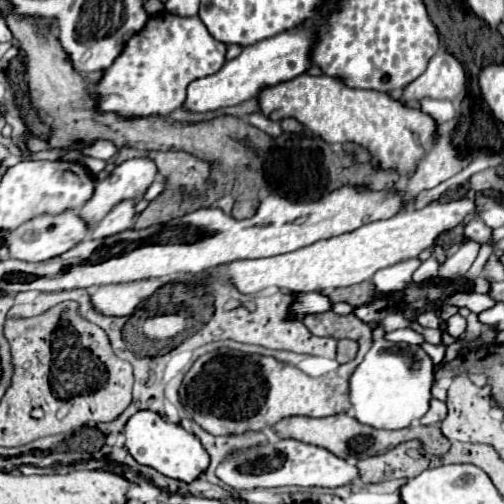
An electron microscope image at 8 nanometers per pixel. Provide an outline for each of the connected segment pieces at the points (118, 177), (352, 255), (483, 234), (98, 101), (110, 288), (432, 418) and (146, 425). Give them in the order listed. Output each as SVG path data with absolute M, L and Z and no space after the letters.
M127 160L119 164L109 178L97 182L95 194L79 210L79 218L89 222L89 230L101 222L101 218L123 200L143 198L145 190L157 178L157 166L153 160Z
M469 196L451 202L433 202L421 210L403 210L393 218L365 224L349 234L325 238L301 250L293 250L289 254L259 260L235 260L225 270L221 270L221 276L235 282L235 286L243 294L257 294L269 286L277 286L281 290L297 294L297 292L325 292L339 286L359 284L371 280L373 274L381 268L393 266L409 258L417 258L423 250L433 248L443 232L453 230L473 210L475 198Z
M471 220L465 228L463 228L463 234L473 240L473 242L479 242L479 244L485 244L491 240L493 236L493 230L483 222L483 220Z
M165 10L157 12L133 34L133 38L129 38L129 42L125 42L121 54L103 72L89 98L95 102L95 112L99 114L113 112L124 118L167 118L183 104L191 80L215 74L225 64L225 50L227 46L223 42L209 38L201 18L183 18Z
M153 278L129 284L107 284L91 292L95 308L107 316L131 316L149 296L157 292L167 280Z
M433 398L429 412L421 418L421 424L439 424L445 416L447 416L447 406L445 406L445 402Z
M139 410L135 412L125 428L125 446L131 452L131 456L145 466L153 466L157 472L183 480L183 482L193 482L201 472L207 470L209 466L209 456L205 448L201 446L199 438L193 432L187 432L183 426L169 422L165 416L153 412L153 410Z

